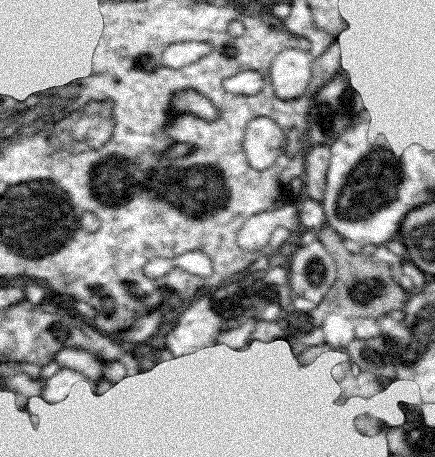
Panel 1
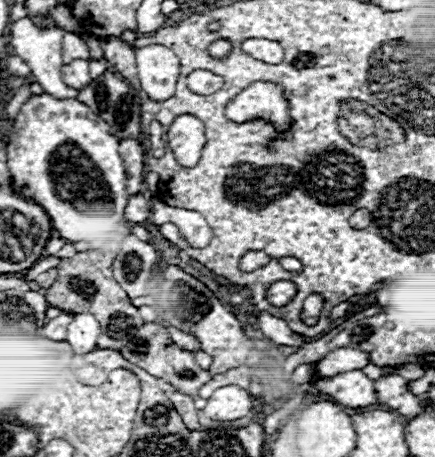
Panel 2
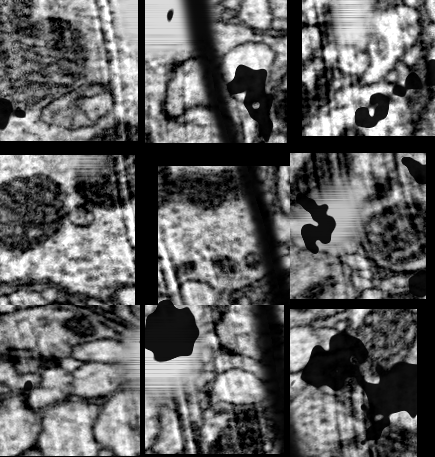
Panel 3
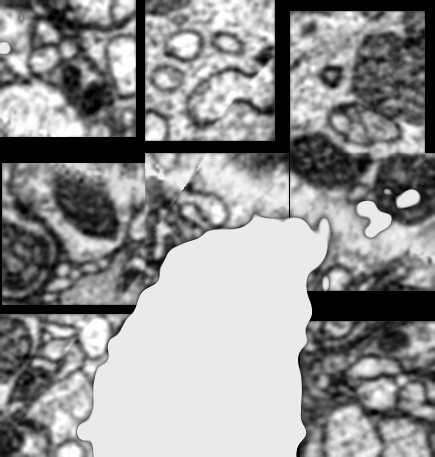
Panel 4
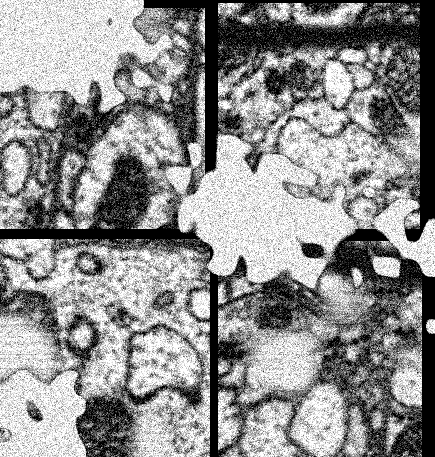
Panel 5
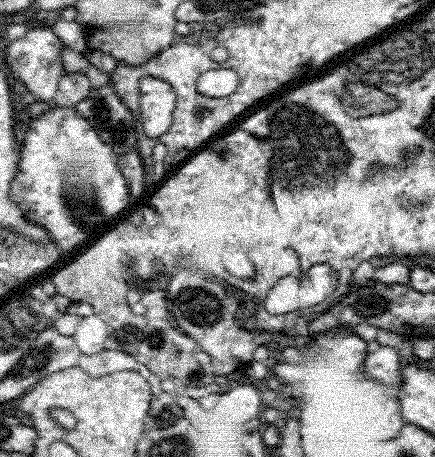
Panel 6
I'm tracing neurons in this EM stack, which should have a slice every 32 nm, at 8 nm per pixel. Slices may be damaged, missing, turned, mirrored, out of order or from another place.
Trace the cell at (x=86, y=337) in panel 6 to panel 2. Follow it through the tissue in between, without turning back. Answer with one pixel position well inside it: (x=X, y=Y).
(x=83, y=334)

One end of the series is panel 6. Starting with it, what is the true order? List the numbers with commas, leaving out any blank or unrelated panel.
6, 5, 4, 3, 2, 1

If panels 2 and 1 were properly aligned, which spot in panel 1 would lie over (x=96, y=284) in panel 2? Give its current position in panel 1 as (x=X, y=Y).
(x=352, y=287)

